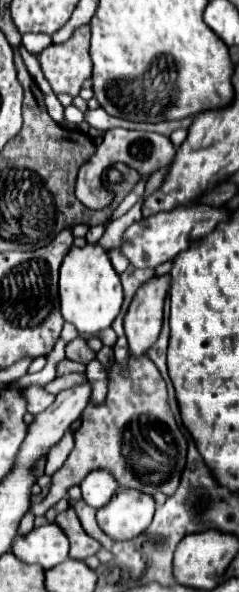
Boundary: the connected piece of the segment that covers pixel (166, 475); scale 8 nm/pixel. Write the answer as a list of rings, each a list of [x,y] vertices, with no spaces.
[[[129,358],[129,370],[123,374],[119,364],[113,366],[109,374],[109,394],[101,406],[87,406],[81,414],[81,426],[75,430],[75,448],[65,460],[65,464],[53,474],[49,494],[39,504],[31,504],[29,512],[33,516],[43,516],[49,508],[53,508],[61,498],[67,498],[67,488],[73,484],[81,484],[81,480],[93,472],[93,470],[107,470],[113,474],[113,478],[119,482],[121,488],[133,488],[141,490],[145,494],[163,492],[165,496],[175,494],[181,472],[185,468],[185,456],[187,456],[187,438],[179,430],[167,396],[167,384],[161,378],[157,366],[147,358]]]

